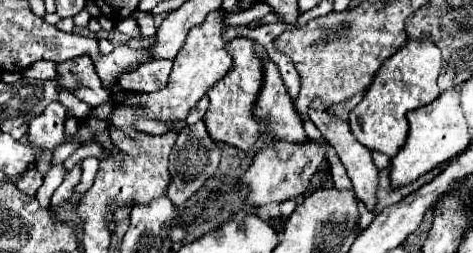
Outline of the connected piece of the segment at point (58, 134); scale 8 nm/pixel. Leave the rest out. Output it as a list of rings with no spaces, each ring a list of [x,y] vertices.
[[[51,103],[43,115],[35,117],[27,129],[27,143],[43,151],[55,151],[65,139],[65,107],[61,103]]]

